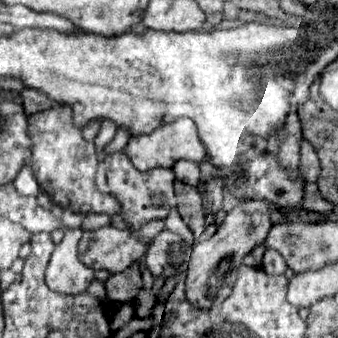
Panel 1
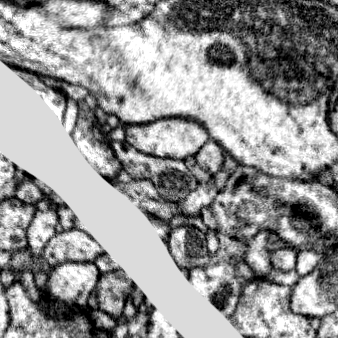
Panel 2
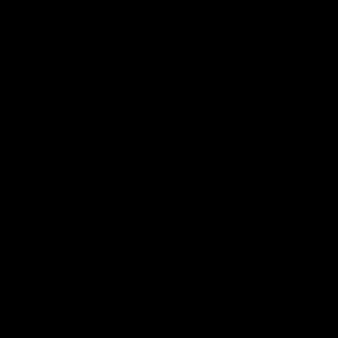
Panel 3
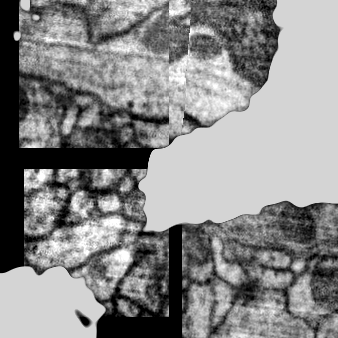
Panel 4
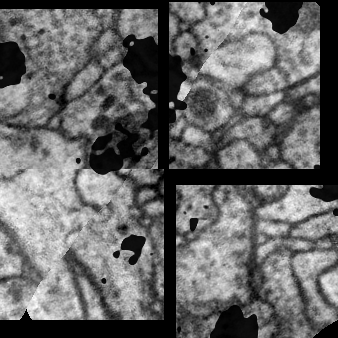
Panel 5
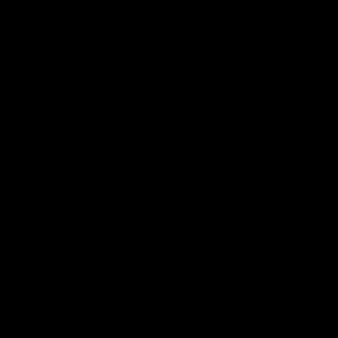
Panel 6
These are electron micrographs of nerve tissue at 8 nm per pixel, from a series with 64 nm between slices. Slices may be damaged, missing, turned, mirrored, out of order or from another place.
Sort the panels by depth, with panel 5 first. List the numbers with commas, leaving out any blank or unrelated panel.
5, 1, 2, 4

